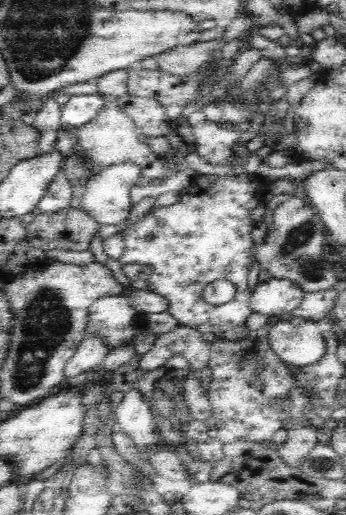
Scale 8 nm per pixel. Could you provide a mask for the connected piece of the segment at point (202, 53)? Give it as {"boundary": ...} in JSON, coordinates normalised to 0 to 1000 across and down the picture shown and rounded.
{"boundary":[[[564,82],[549,89],[506,93],[448,111],[460,136],[512,151],[532,151],[564,142],[587,126],[613,118],[610,101],[633,95],[645,82]]]}

